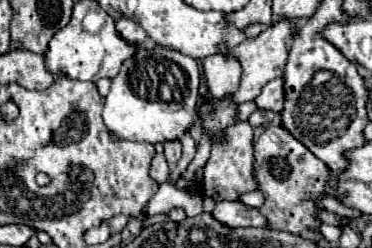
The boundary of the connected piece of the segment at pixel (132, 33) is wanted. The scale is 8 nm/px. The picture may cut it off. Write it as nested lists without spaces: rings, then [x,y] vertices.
[[[119,18],[115,26],[125,40],[131,40],[131,44],[143,44],[147,40],[147,32],[131,18]]]

